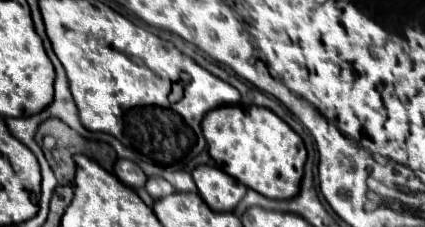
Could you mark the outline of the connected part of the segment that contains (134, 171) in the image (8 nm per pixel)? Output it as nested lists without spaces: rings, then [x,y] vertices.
[[[118,159],[114,163],[114,175],[118,179],[122,179],[124,185],[128,185],[132,189],[138,189],[138,187],[142,187],[146,183],[144,171],[134,161],[130,161],[130,159]]]

